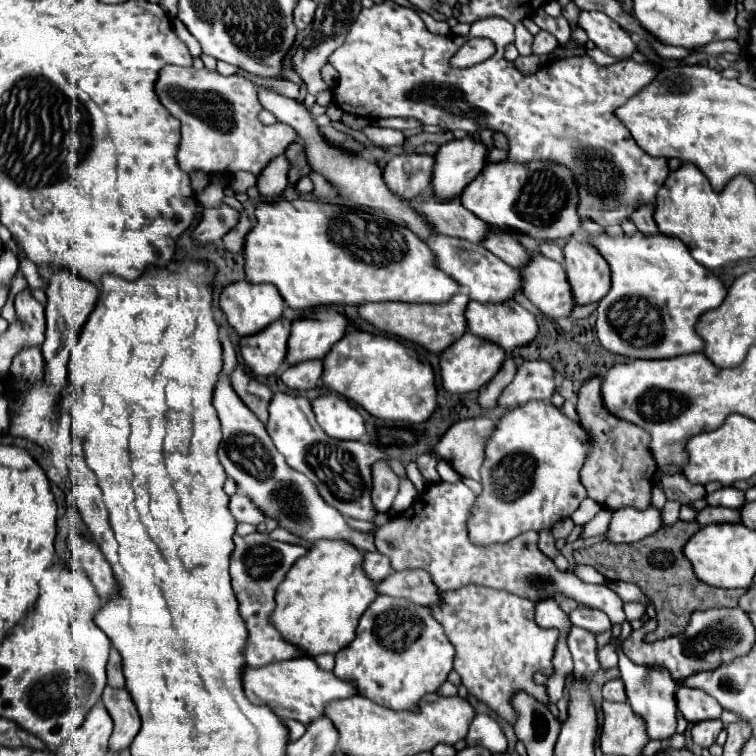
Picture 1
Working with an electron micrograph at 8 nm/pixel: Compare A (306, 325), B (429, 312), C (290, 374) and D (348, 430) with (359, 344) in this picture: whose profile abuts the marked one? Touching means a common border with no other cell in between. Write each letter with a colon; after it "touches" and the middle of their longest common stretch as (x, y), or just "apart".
A: touches (335, 342)
B: touches (395, 337)
C: touches (322, 371)
D: touches (339, 394)

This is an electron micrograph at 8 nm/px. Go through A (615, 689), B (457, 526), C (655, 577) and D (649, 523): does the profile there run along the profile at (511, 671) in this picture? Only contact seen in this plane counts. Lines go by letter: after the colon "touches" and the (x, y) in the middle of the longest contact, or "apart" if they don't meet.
A: apart
B: touches (491, 588)
C: apart
D: apart

